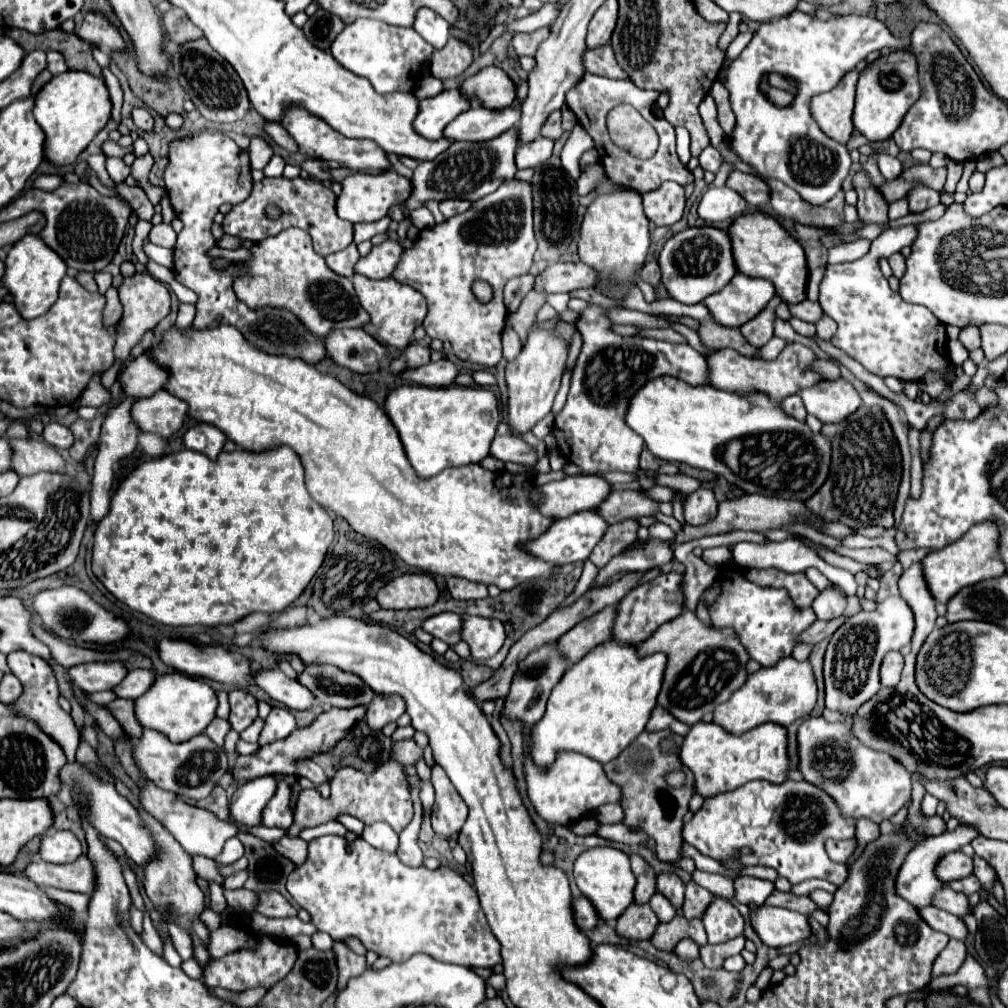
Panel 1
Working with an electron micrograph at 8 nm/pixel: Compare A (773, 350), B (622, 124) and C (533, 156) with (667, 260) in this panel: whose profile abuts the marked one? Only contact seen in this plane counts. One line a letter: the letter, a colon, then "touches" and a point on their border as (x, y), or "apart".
A: apart
B: apart
C: apart

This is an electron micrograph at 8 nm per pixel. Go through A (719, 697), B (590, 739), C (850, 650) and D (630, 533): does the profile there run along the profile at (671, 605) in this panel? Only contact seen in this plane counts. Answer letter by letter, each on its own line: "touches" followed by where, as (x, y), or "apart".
A: touches (660, 626)
B: touches (624, 642)
C: apart
D: apart

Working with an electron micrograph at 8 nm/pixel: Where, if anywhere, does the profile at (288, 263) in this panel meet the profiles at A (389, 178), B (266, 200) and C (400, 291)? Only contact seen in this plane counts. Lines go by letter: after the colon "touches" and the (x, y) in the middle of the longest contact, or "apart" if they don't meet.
A: apart
B: touches (300, 229)
C: touches (359, 301)

